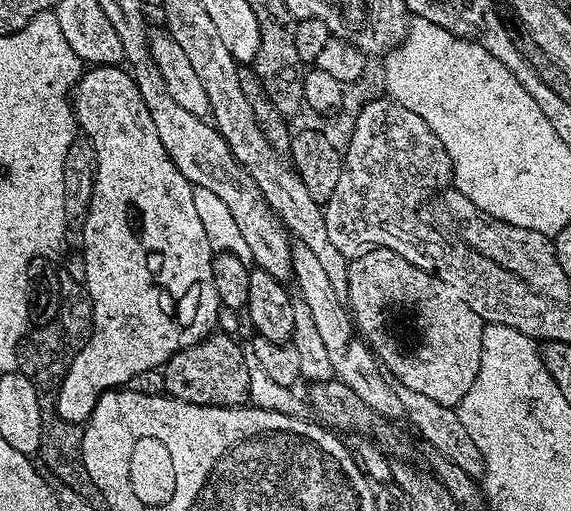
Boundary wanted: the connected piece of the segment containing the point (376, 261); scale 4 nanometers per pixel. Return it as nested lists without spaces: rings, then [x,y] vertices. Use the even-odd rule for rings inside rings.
[[[370,247],[350,261],[344,297],[366,344],[383,366],[389,369],[390,365],[401,388],[420,391],[420,395],[428,395],[435,403],[451,407],[457,407],[468,395],[468,387],[476,383],[476,371],[480,371],[484,323],[444,279],[408,263],[396,251]],[[385,309],[403,309],[410,313],[415,327],[422,329],[418,346],[411,353],[405,353],[386,330],[386,317],[382,314]]]

